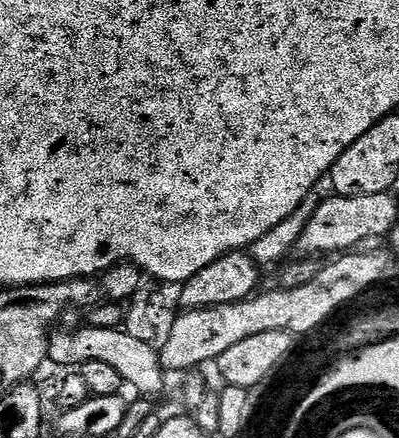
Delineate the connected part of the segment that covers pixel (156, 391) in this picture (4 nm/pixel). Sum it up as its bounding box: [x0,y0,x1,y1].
[48,325,166,398]

